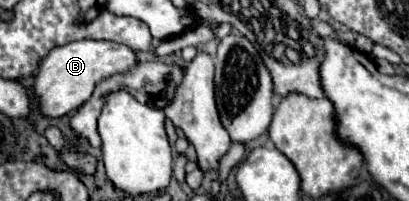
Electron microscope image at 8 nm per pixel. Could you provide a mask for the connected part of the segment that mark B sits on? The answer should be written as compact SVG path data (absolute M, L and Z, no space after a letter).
M80 39L60 47L54 47L38 67L34 75L34 97L38 99L40 113L48 119L64 117L66 113L78 109L86 103L94 91L94 85L106 79L112 73L128 71L136 65L136 53L114 41L96 41L96 39Z

